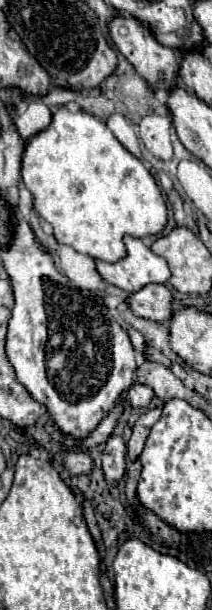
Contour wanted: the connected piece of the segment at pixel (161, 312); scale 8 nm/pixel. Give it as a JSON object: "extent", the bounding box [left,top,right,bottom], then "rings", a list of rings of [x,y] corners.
{"extent":[128,284,174,322],"rings":[[[148,284],[128,298],[136,316],[152,322],[168,322],[174,316],[174,294],[162,284]]]}

